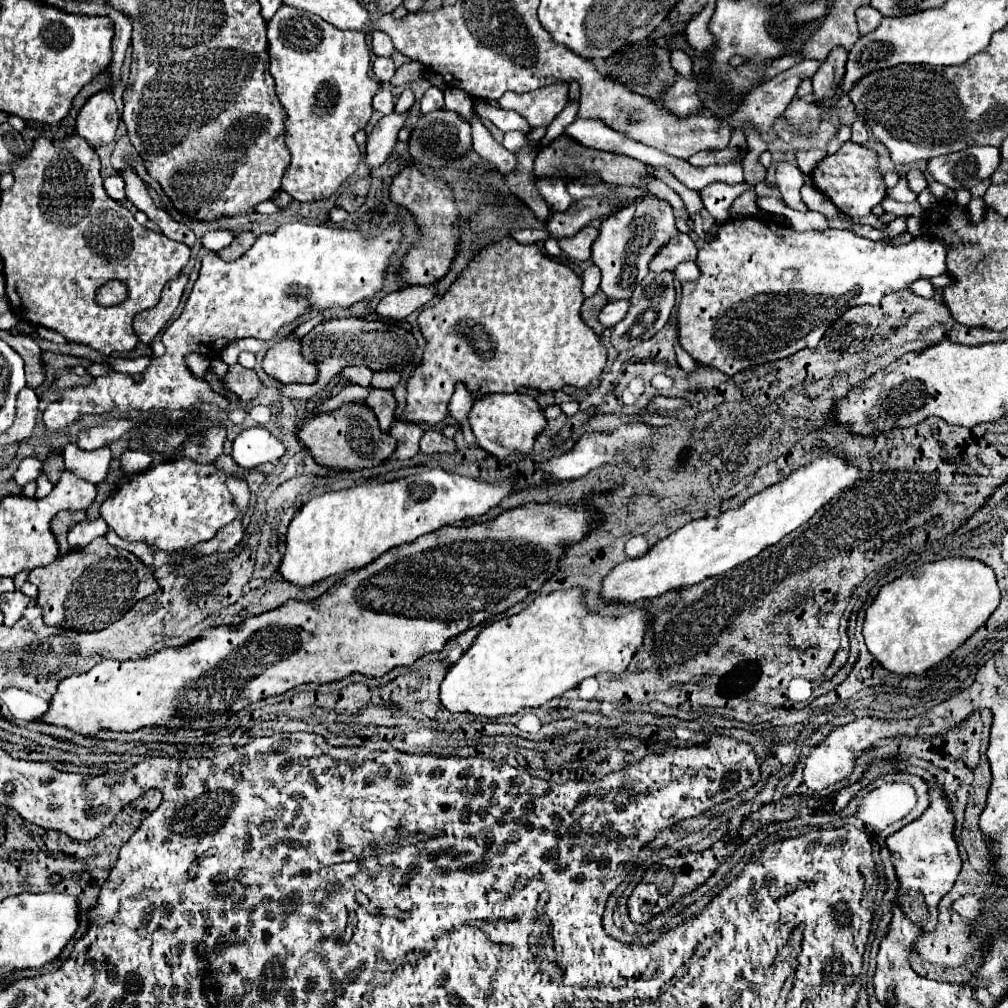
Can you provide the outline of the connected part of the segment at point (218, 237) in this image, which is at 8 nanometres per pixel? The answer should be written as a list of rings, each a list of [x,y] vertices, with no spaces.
[[[216,228],[216,230],[208,230],[202,236],[202,246],[212,252],[218,252],[220,248],[230,246],[232,240],[234,240],[234,232],[230,228]]]

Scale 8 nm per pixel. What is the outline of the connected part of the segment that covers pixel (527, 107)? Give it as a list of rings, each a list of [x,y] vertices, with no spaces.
[[[556,82],[532,92],[506,92],[498,104],[504,110],[514,110],[530,122],[530,128],[546,128],[568,102],[568,82]]]

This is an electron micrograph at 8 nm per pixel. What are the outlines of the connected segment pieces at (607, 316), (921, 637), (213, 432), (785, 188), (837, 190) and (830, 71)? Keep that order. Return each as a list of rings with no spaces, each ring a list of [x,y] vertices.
[[[612,300],[612,302],[608,302],[606,306],[604,306],[604,310],[600,312],[600,322],[604,324],[604,326],[616,326],[626,314],[628,314],[628,310],[630,310],[630,302],[628,300]]]
[[[946,556],[884,584],[866,610],[864,640],[874,658],[894,674],[922,674],[964,644],[996,610],[1000,590],[994,570],[964,556]]]
[[[212,426],[212,428],[208,428],[208,432],[204,436],[202,446],[194,446],[188,440],[184,442],[184,456],[192,458],[196,462],[202,462],[202,464],[214,462],[222,454],[224,440],[226,440],[226,430],[220,426]]]
[[[784,162],[784,164],[778,164],[778,170],[776,170],[776,180],[778,180],[778,186],[780,186],[780,192],[782,192],[782,198],[784,202],[794,208],[794,210],[800,210],[800,212],[806,212],[808,206],[802,202],[802,196],[800,196],[800,188],[804,184],[804,176],[802,176],[802,170]]]
[[[850,140],[842,144],[842,148],[836,154],[826,156],[812,172],[812,178],[814,178],[814,186],[820,192],[824,192],[834,202],[836,208],[858,218],[868,216],[872,208],[878,206],[886,196],[886,186],[882,182],[882,174],[878,172],[878,164],[876,164],[876,152],[860,144],[854,144]]]
[[[842,46],[836,50],[830,50],[828,58],[820,64],[818,72],[812,76],[814,82],[814,100],[832,96],[836,92],[836,86],[840,84],[840,78],[844,76],[844,64],[846,64],[848,52],[844,52]]]

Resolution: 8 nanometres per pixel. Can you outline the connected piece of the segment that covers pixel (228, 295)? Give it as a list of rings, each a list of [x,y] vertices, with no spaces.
[[[396,220],[392,222],[384,232],[378,232],[374,236],[364,234],[362,230],[354,228],[330,228],[330,226],[310,226],[310,224],[282,224],[274,234],[260,234],[254,246],[240,256],[238,260],[224,262],[216,254],[208,254],[202,258],[202,268],[200,276],[190,292],[190,298],[180,314],[178,320],[174,320],[164,336],[162,344],[166,346],[166,354],[160,358],[152,358],[150,366],[144,370],[144,378],[140,382],[134,382],[132,378],[126,378],[126,374],[112,372],[106,376],[100,376],[94,380],[90,386],[80,386],[74,390],[64,390],[60,396],[62,402],[50,404],[44,410],[44,422],[50,430],[64,430],[70,426],[80,414],[92,412],[92,414],[102,414],[108,412],[110,408],[118,412],[126,412],[130,408],[134,410],[150,410],[150,408],[190,408],[196,402],[214,402],[220,408],[226,408],[228,401],[224,396],[215,393],[206,381],[194,380],[190,374],[184,356],[190,352],[204,354],[208,358],[214,358],[216,354],[226,348],[232,340],[238,338],[260,338],[260,340],[272,340],[276,338],[284,326],[292,324],[296,318],[300,318],[306,312],[314,310],[324,310],[324,308],[350,308],[362,300],[374,298],[382,290],[382,282],[386,278],[386,268],[388,262],[394,258],[396,250],[400,248],[404,240],[402,232],[402,222]]]

